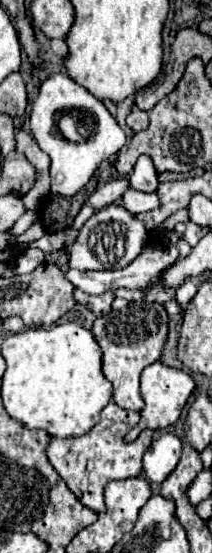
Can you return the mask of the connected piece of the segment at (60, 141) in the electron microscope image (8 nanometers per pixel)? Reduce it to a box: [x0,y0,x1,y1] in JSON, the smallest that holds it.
[29,72,125,196]

